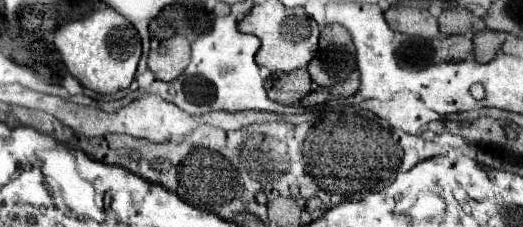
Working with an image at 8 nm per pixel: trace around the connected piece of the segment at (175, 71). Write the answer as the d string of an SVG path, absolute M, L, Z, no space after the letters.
M173 35L171 39L161 41L159 49L149 53L149 69L159 81L177 79L189 65L191 47L185 35Z

